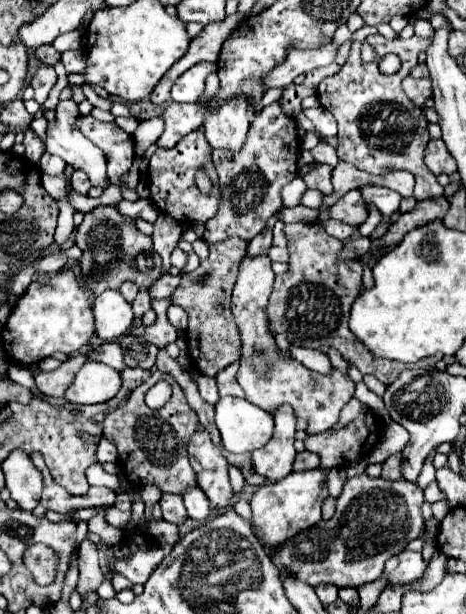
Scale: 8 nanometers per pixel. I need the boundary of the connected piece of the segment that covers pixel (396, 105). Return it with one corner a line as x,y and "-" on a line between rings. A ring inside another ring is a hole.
382,35
366,37
366,43
372,45
376,57
372,63
364,63
360,57
362,43
354,41
346,65
332,77
326,77
318,87
318,101
328,109
338,121
338,159
352,163
354,167
372,173
384,175
394,169
408,169
416,177
414,197
418,201
426,197
442,195
442,185
436,181
432,171
424,165
424,149
430,141
428,119
420,107
416,107
402,89
402,79
418,63
418,53
430,45
430,39
416,35
409,39
384,39
-
386,53
396,53
402,59
402,69
396,75
382,75
378,71
378,61

